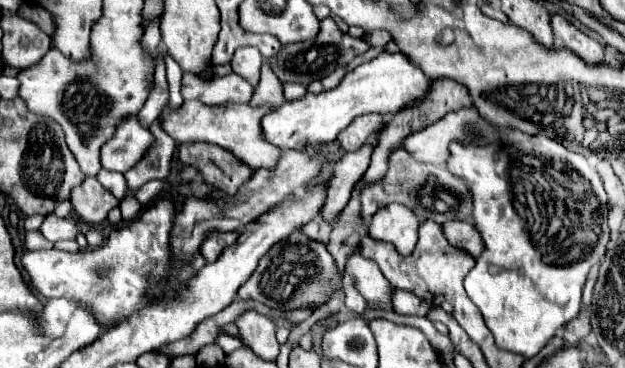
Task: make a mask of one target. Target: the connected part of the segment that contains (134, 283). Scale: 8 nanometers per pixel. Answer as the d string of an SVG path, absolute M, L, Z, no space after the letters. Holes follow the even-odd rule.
M165 198L165 202L157 202L157 206L149 206L143 210L141 218L125 224L119 230L113 230L107 244L95 250L79 250L75 254L59 252L59 250L26 251L21 256L21 264L29 274L31 284L45 298L77 298L77 302L85 302L85 306L93 306L97 310L97 318L101 318L101 326L111 320L125 320L133 310L141 310L149 306L149 302L141 302L141 290L149 286L147 278L153 274L165 274L165 258L169 258L169 226L173 222L175 206ZM103 266L109 270L105 278L95 274L95 268Z

